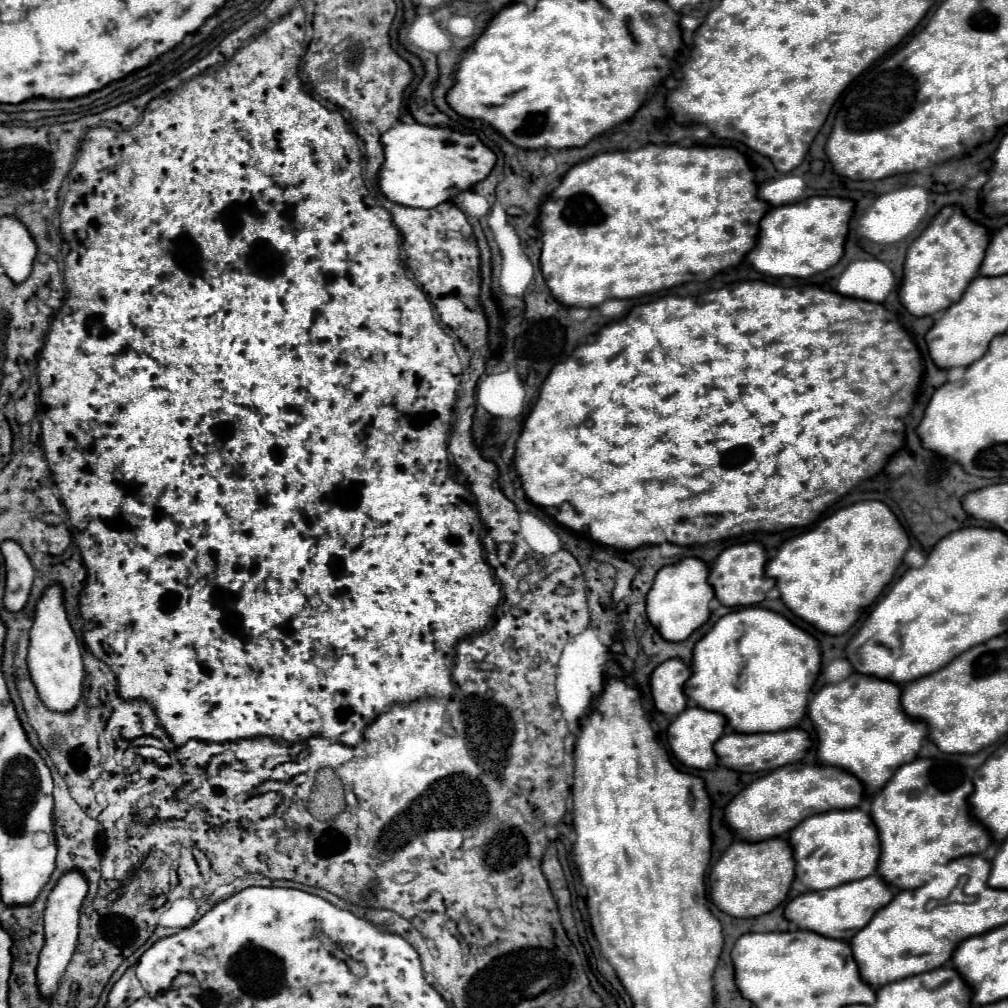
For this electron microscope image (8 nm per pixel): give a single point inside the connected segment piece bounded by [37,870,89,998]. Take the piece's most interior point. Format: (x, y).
(61, 915)

